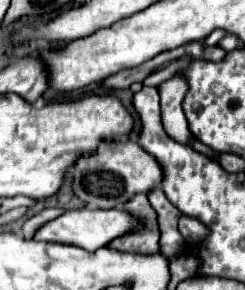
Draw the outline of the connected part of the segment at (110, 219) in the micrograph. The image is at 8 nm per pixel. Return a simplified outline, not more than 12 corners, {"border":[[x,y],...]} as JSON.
{"border":[[69,210],[45,222],[35,240],[107,246],[137,230],[123,210]]}

